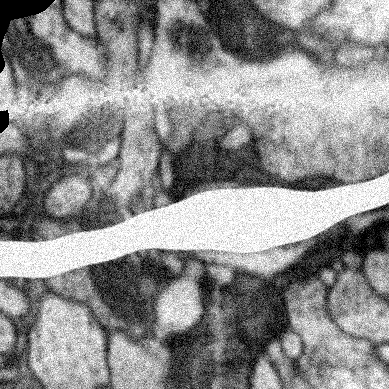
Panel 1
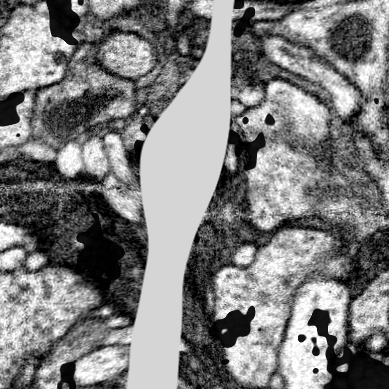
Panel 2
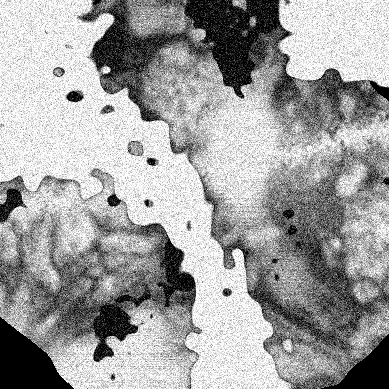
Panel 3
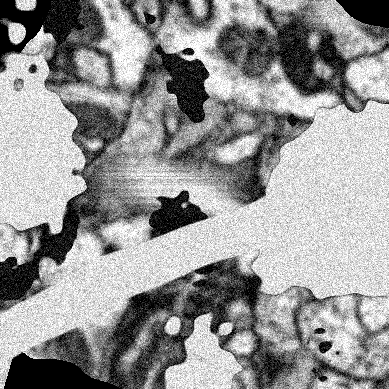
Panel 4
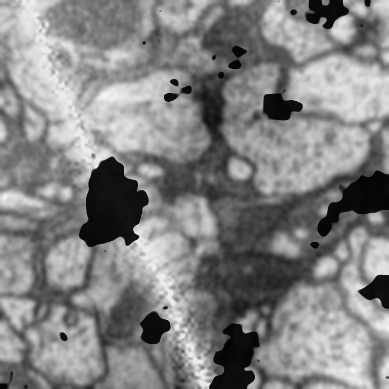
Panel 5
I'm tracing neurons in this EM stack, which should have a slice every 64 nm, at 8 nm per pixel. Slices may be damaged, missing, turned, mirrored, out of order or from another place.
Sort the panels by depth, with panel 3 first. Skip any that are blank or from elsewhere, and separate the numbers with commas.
3, 5, 2, 1, 4

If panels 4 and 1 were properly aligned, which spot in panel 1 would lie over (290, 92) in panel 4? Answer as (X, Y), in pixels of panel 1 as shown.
(243, 77)

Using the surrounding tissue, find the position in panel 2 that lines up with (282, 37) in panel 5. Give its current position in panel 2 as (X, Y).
(383, 288)

